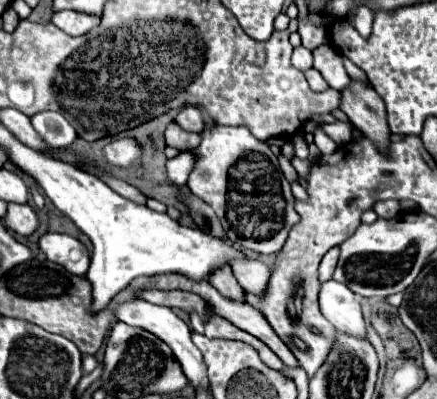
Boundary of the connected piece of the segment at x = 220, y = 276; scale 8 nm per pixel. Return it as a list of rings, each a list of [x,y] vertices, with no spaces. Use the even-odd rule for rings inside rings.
[[[218,269],[218,273],[214,273],[214,277],[210,277],[210,285],[228,299],[244,301],[244,289],[240,287],[240,283],[236,281],[236,277],[232,275],[230,269]]]

